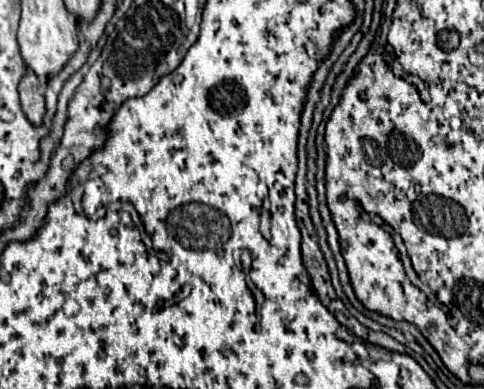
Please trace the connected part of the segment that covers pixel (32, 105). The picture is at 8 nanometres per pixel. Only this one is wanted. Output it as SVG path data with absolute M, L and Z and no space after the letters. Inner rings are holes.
M31 68L27 70L27 74L23 76L19 84L19 96L21 96L21 106L27 120L33 126L41 126L43 116L45 116L45 98L37 90L37 76Z

